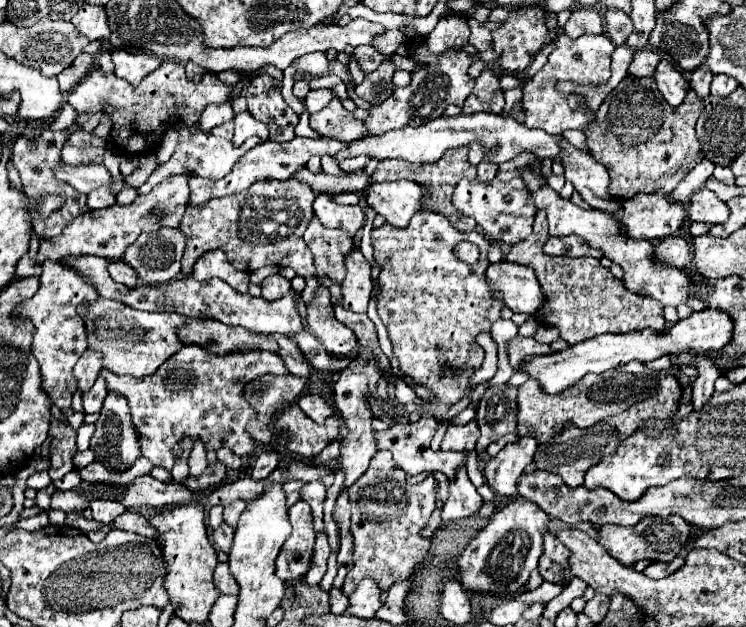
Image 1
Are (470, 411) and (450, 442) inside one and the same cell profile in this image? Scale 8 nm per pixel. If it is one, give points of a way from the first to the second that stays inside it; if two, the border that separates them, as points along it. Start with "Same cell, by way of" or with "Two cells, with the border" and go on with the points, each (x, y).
Two cells, with the border (446, 428), (451, 426), (451, 424), (464, 426), (465, 424), (469, 424), (471, 420), (476, 419)

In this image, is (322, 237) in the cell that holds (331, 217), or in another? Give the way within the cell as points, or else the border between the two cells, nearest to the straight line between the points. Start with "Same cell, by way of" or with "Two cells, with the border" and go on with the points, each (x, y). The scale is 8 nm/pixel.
Two cells, with the border (314, 215), (316, 215), (316, 219), (319, 219), (320, 223), (323, 224), (324, 227), (342, 230), (343, 232), (348, 232), (349, 234), (357, 235)

